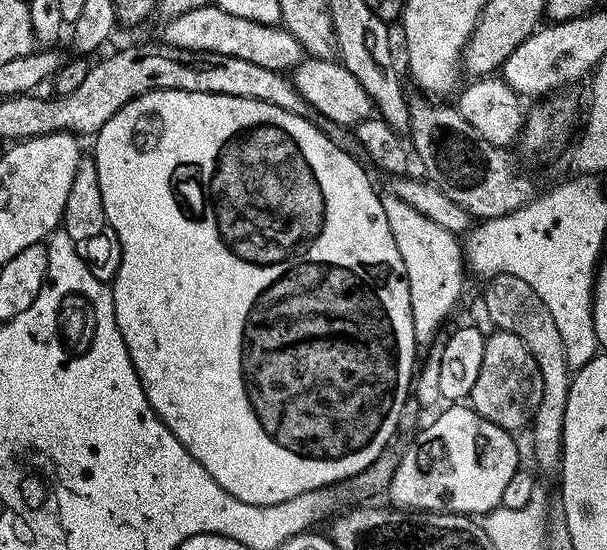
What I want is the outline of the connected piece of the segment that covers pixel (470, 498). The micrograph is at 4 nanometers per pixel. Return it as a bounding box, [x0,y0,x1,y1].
[390,402,518,518]

